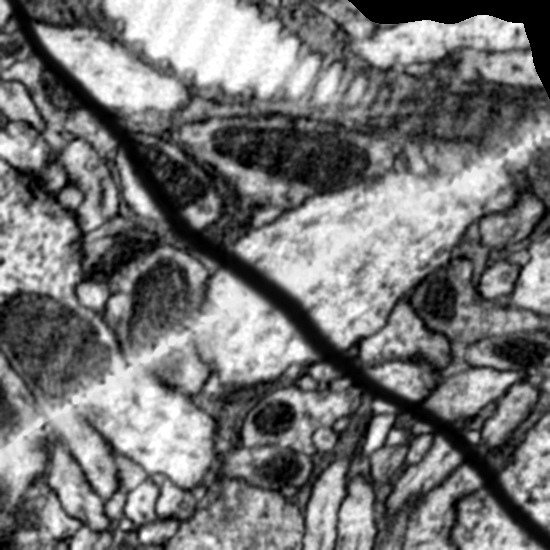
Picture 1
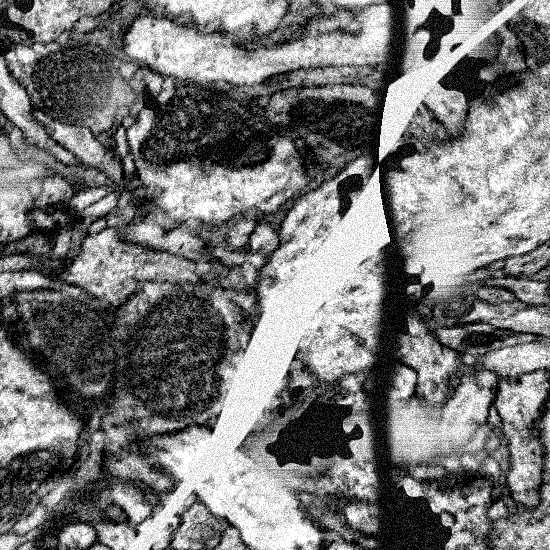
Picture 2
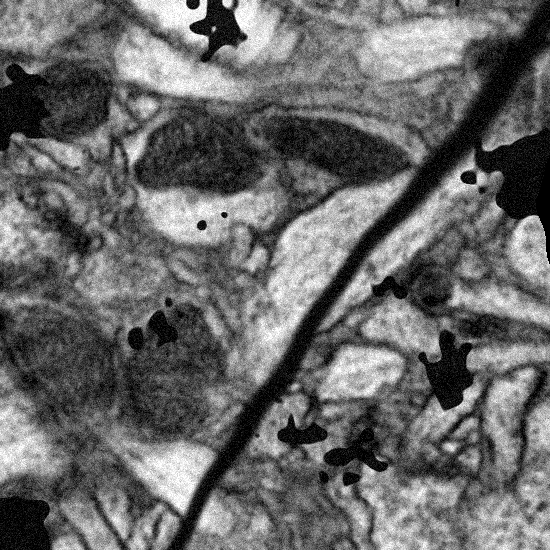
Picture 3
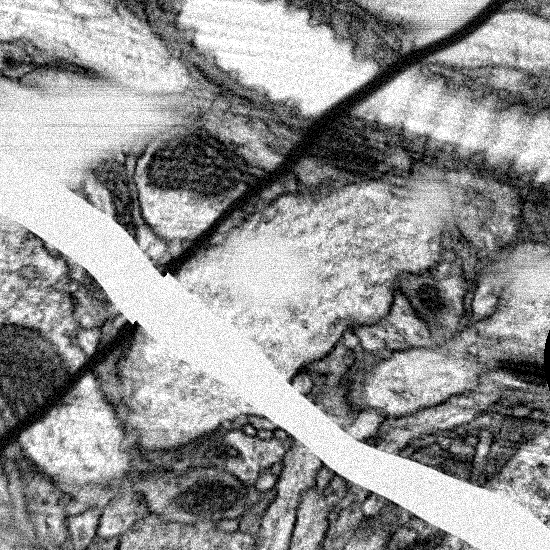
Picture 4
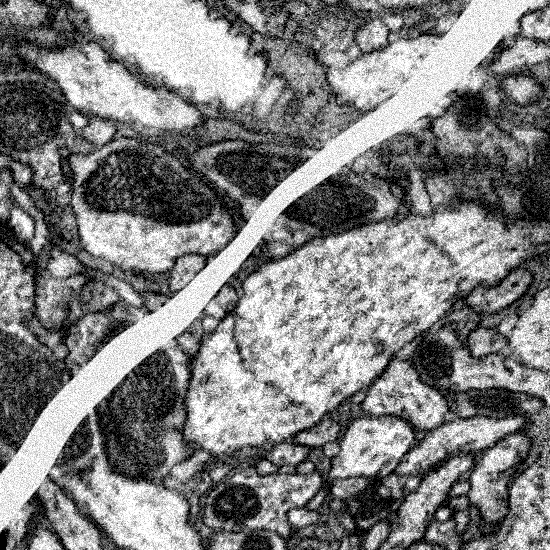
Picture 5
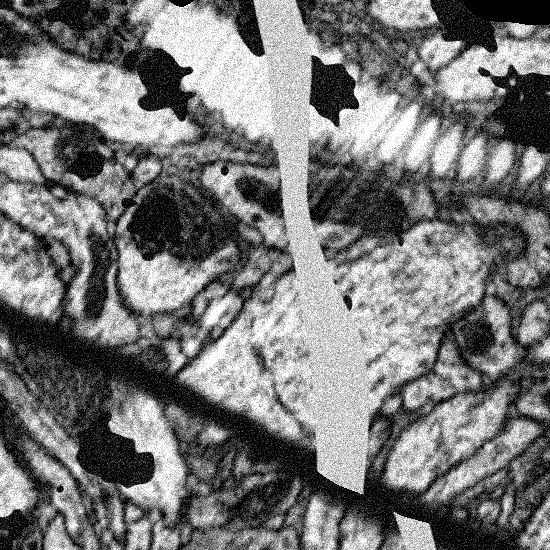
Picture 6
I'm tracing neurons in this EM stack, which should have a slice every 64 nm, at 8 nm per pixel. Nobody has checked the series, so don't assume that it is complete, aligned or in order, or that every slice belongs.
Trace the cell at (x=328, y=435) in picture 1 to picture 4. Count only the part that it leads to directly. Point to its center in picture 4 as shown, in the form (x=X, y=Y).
(x=265, y=482)

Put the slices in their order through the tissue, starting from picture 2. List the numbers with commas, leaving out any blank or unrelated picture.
2, 3, 5, 1, 6, 4

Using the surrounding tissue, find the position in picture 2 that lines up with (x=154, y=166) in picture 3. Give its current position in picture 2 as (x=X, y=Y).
(x=157, y=146)

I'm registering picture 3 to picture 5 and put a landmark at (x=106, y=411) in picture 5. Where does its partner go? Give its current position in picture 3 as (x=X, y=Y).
(x=134, y=363)

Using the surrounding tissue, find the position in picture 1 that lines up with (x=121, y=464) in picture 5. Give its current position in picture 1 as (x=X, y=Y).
(x=152, y=388)

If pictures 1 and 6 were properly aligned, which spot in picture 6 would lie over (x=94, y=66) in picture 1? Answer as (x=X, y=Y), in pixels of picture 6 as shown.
(x=130, y=106)

